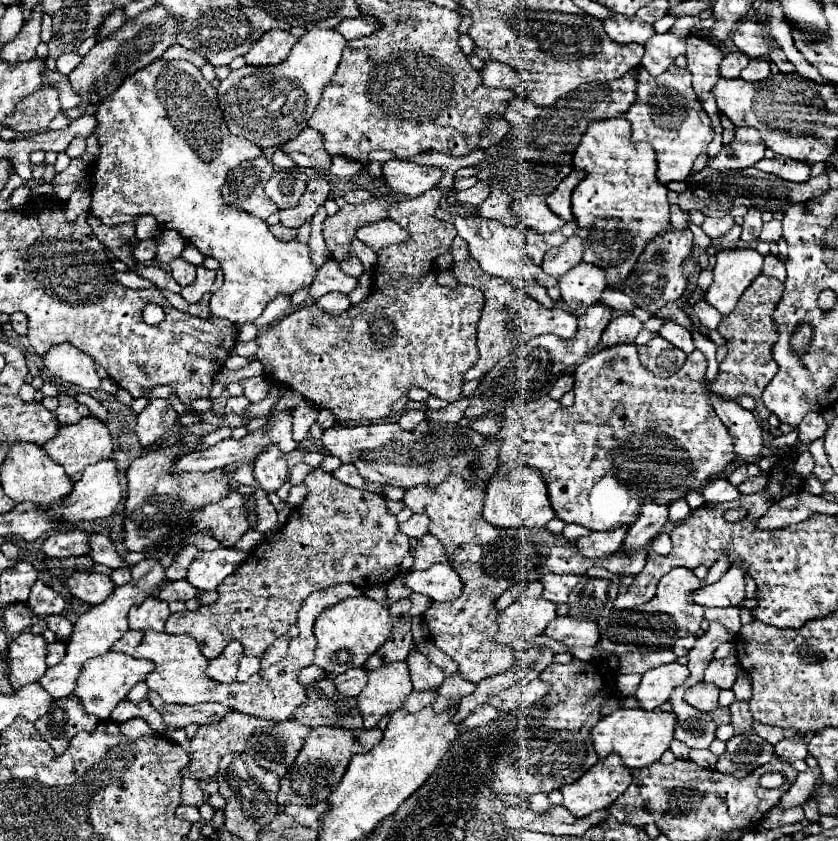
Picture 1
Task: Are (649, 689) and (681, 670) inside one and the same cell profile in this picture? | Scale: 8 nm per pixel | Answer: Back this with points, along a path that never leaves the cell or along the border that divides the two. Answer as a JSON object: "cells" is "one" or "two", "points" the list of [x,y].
{"cells":"one","points":[[650,690]]}

